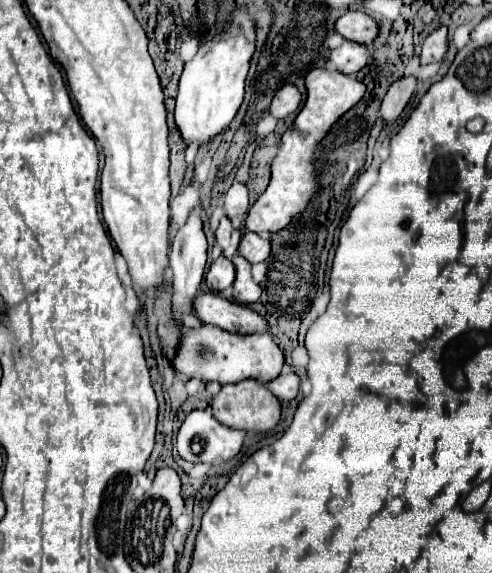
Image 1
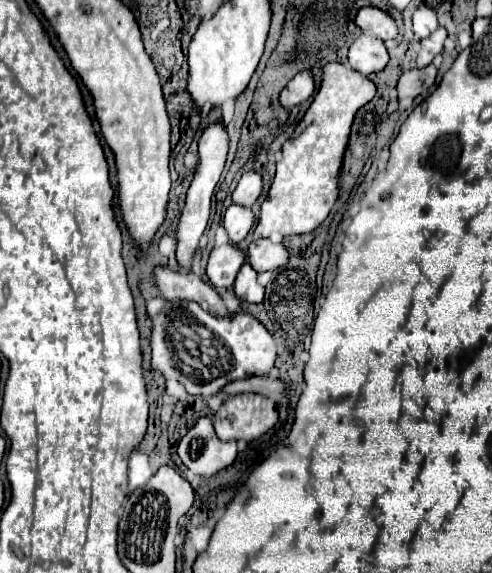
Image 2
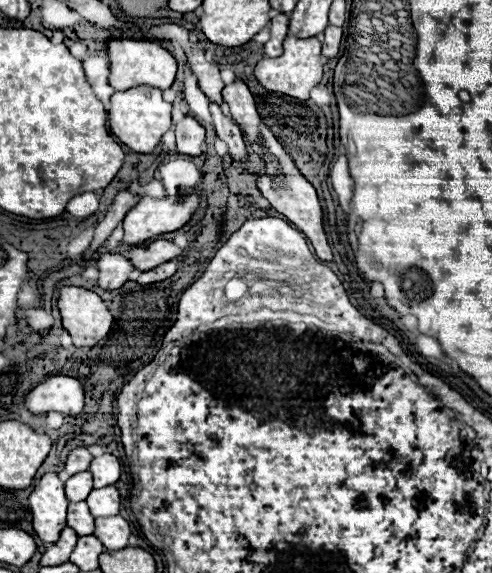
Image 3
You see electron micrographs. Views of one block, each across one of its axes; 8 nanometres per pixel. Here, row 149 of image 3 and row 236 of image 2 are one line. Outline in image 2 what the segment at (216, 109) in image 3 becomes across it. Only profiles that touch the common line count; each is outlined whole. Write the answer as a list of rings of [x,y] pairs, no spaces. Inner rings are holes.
[[[236,204],[228,206],[226,216],[224,216],[224,228],[230,236],[232,246],[238,246],[246,238],[252,226],[254,226],[254,214],[250,208],[242,208]]]

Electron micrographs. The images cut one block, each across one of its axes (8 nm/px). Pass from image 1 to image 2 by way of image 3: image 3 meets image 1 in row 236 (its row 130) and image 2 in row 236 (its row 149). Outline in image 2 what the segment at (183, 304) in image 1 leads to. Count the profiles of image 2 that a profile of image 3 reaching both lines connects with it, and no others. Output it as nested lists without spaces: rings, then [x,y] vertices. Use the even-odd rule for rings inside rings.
[[[212,124],[202,132],[202,138],[198,142],[198,150],[200,150],[200,162],[198,168],[194,172],[192,184],[188,188],[188,196],[186,196],[186,206],[184,212],[180,216],[178,222],[178,248],[176,248],[176,260],[178,266],[182,268],[182,272],[190,272],[192,270],[192,262],[196,258],[198,246],[200,246],[200,238],[202,232],[208,226],[208,218],[210,218],[210,202],[212,202],[212,192],[220,180],[224,162],[226,162],[226,152],[228,152],[228,136],[224,130],[224,124]]]

